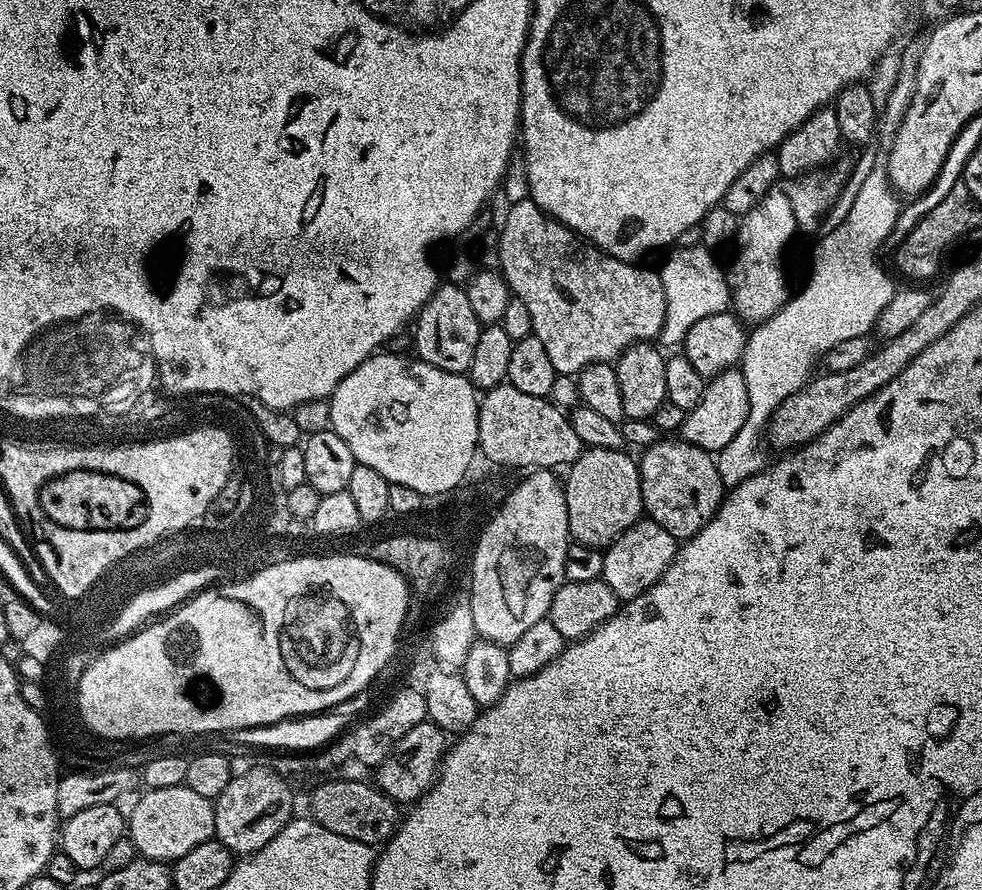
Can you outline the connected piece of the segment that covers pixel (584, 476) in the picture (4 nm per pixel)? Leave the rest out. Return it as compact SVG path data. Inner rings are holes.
M585 447L581 455L566 468L562 483L566 498L566 518L568 534L575 543L585 544L601 550L612 544L630 526L641 519L644 512L642 486L640 485L640 466L635 459L627 456L627 451L618 449L600 449Z

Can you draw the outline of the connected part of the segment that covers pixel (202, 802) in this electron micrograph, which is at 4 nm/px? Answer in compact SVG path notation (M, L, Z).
M183 784L166 790L147 789L139 797L134 812L126 818L126 835L134 842L137 853L148 860L174 862L182 854L190 854L194 846L213 839L215 834L213 801L194 794L194 790Z

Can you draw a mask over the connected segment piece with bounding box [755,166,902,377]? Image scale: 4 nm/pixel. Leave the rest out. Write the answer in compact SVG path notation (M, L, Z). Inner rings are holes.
M877 166L872 169L866 182L859 189L850 214L840 226L819 237L816 244L816 257L812 260L812 273L800 293L793 295L779 308L769 320L757 323L756 336L764 340L768 352L772 356L784 356L788 368L798 375L807 377L813 371L816 359L832 351L838 342L846 342L846 338L868 336L873 331L876 319L882 314L886 302L890 302L894 285L890 277L884 273L882 265L876 261L876 251L885 243L889 243L892 231L900 223L901 197L888 178L888 169Z

